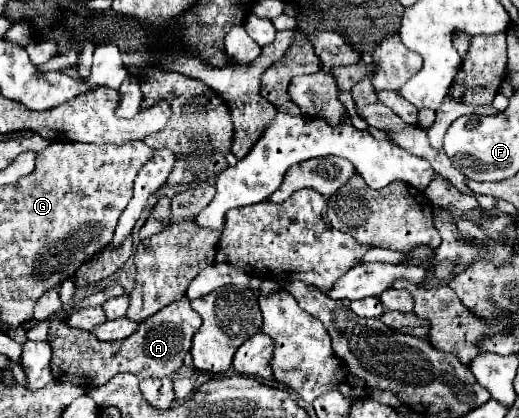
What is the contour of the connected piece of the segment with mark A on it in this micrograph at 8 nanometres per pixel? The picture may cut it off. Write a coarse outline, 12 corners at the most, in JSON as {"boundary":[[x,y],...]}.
{"boundary":[[184,296],[122,342],[52,320],[52,372],[84,390],[180,370],[202,318]]}

